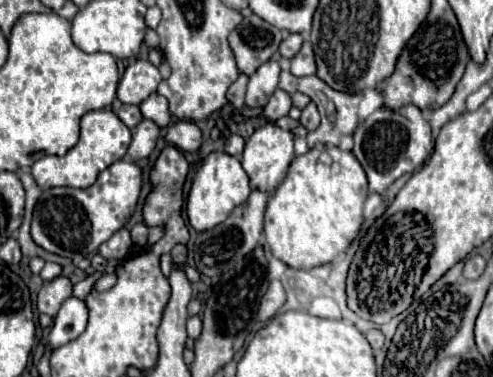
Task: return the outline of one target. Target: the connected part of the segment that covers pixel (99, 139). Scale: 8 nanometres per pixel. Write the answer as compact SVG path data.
M110 109L90 111L80 121L80 141L64 157L42 157L32 165L32 177L40 187L90 187L98 173L122 159L132 141L132 131L120 123L118 115Z

